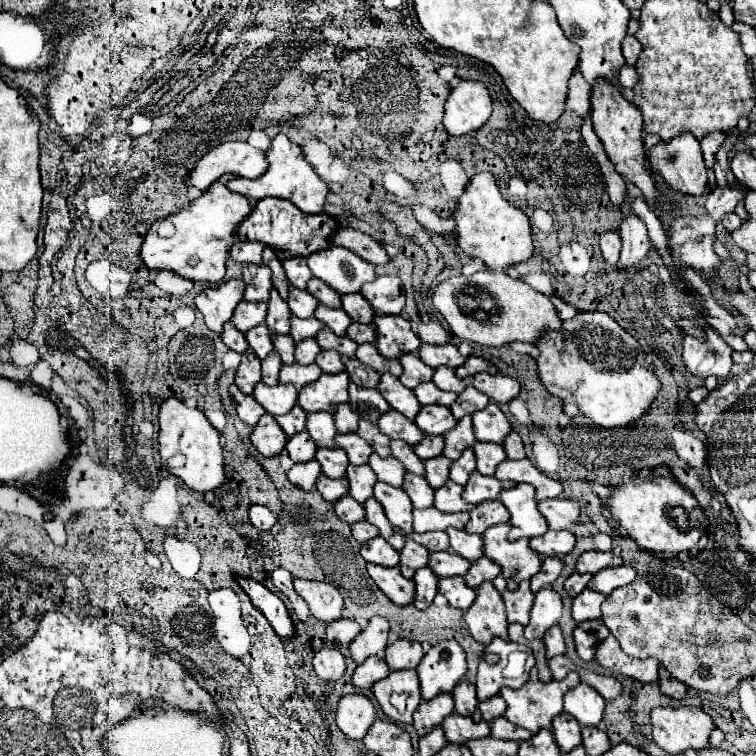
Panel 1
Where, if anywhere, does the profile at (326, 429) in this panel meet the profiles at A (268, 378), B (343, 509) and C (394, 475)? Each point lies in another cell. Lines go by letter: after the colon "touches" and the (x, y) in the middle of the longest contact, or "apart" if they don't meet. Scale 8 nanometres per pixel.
A: apart
B: apart
C: apart

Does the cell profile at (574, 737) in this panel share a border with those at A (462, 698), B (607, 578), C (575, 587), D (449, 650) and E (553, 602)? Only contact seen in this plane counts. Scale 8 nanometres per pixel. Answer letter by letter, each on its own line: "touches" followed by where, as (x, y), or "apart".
A: apart
B: apart
C: apart
D: apart
E: apart

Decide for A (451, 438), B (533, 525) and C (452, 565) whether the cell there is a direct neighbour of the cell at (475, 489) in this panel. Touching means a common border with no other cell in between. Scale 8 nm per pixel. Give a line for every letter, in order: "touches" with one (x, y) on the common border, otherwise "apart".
A: apart
B: touches (505, 489)
C: apart

